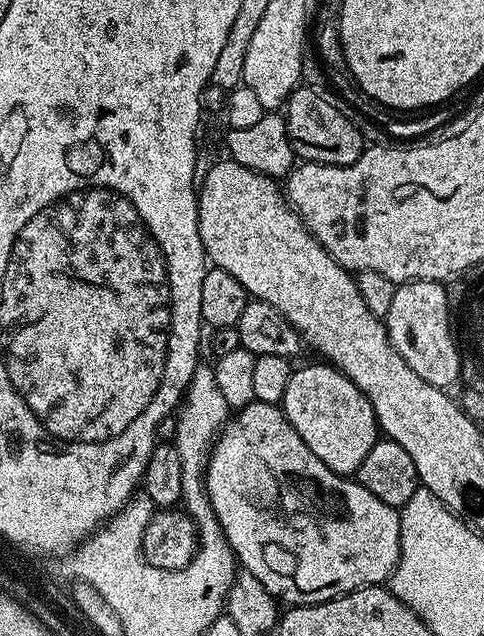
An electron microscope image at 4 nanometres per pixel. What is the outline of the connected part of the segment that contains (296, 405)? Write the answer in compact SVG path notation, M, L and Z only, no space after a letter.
M330 363L318 364L292 372L281 408L289 423L293 423L293 431L305 439L305 447L309 447L325 467L335 473L354 475L381 437L375 408L342 371Z

